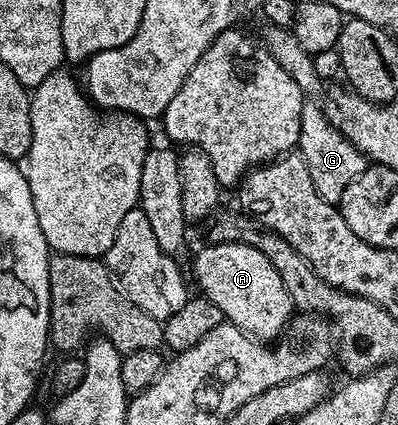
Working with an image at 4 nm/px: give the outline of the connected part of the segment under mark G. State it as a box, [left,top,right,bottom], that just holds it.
[297,103,368,206]

